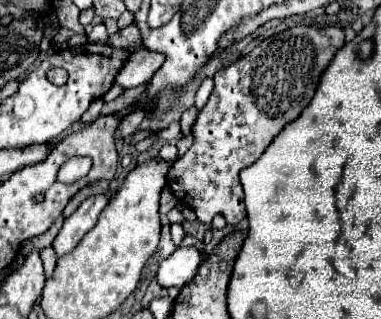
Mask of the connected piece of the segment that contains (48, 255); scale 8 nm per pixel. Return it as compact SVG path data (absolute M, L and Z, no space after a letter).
M48 246L48 248L44 248L44 250L42 250L42 262L44 262L44 272L46 272L46 276L48 276L48 278L50 278L50 276L52 276L52 272L54 272L56 260L58 260L58 256L54 254L54 248L52 248L52 246Z

